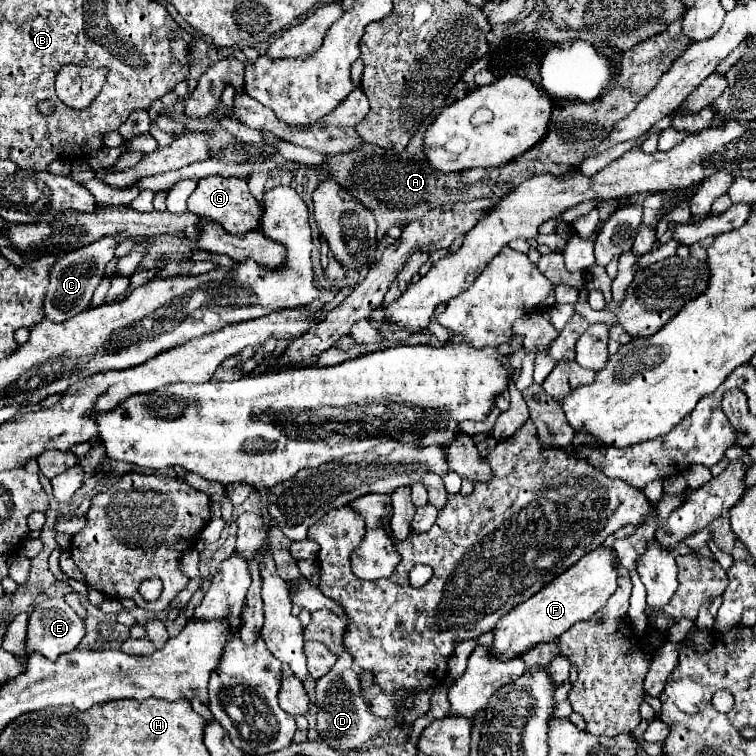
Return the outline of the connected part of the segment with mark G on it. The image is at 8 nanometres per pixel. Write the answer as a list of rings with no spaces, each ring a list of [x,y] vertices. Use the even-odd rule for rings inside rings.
[[[208,176],[198,180],[196,190],[188,198],[188,210],[200,218],[212,220],[220,224],[228,234],[242,236],[246,232],[260,232],[262,230],[262,204],[250,194],[246,178],[222,178],[222,176]]]

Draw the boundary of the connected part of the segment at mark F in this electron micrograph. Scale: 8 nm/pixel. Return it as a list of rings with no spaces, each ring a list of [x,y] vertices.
[[[604,546],[582,556],[582,560],[578,560],[574,566],[562,572],[546,588],[542,588],[530,600],[518,604],[498,620],[496,628],[492,630],[494,642],[490,644],[490,654],[498,660],[518,658],[542,642],[552,642],[568,628],[572,628],[576,622],[590,620],[602,606],[606,606],[608,598],[614,594],[618,586],[618,574],[614,570],[614,564],[616,556]]]

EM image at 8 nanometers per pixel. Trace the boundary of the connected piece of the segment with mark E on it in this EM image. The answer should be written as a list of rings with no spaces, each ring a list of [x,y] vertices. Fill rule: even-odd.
[[[48,598],[42,604],[38,604],[28,620],[28,636],[26,636],[26,650],[36,650],[44,654],[48,660],[56,660],[62,654],[72,652],[80,640],[84,638],[86,628],[84,620],[66,604],[64,598]]]

